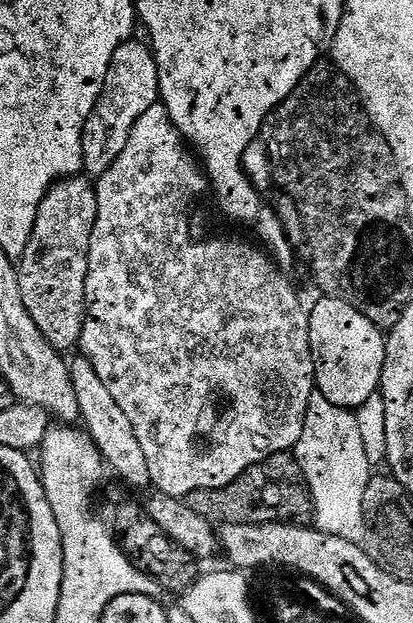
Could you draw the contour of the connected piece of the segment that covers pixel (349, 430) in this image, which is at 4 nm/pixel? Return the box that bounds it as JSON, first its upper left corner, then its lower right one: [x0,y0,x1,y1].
[295,401,371,540]

